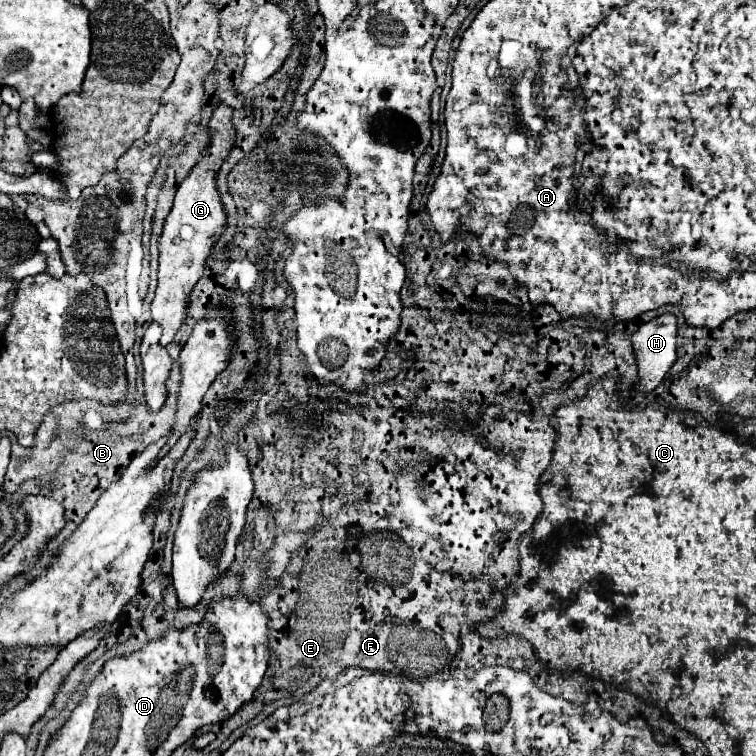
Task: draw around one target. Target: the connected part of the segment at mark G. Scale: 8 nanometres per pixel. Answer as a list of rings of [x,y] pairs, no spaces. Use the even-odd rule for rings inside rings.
[[[219,105],[213,111],[211,119],[207,123],[209,143],[203,147],[197,165],[187,173],[187,177],[177,187],[175,203],[163,225],[163,235],[159,239],[159,271],[157,271],[159,283],[155,289],[155,299],[151,303],[151,317],[153,317],[153,321],[157,321],[163,327],[163,335],[159,341],[161,347],[165,347],[173,341],[173,337],[185,317],[189,291],[193,289],[197,279],[203,275],[209,251],[225,227],[225,213],[223,213],[223,205],[221,205],[221,199],[217,193],[215,175],[235,141],[231,113],[233,113],[233,109],[227,105]]]

